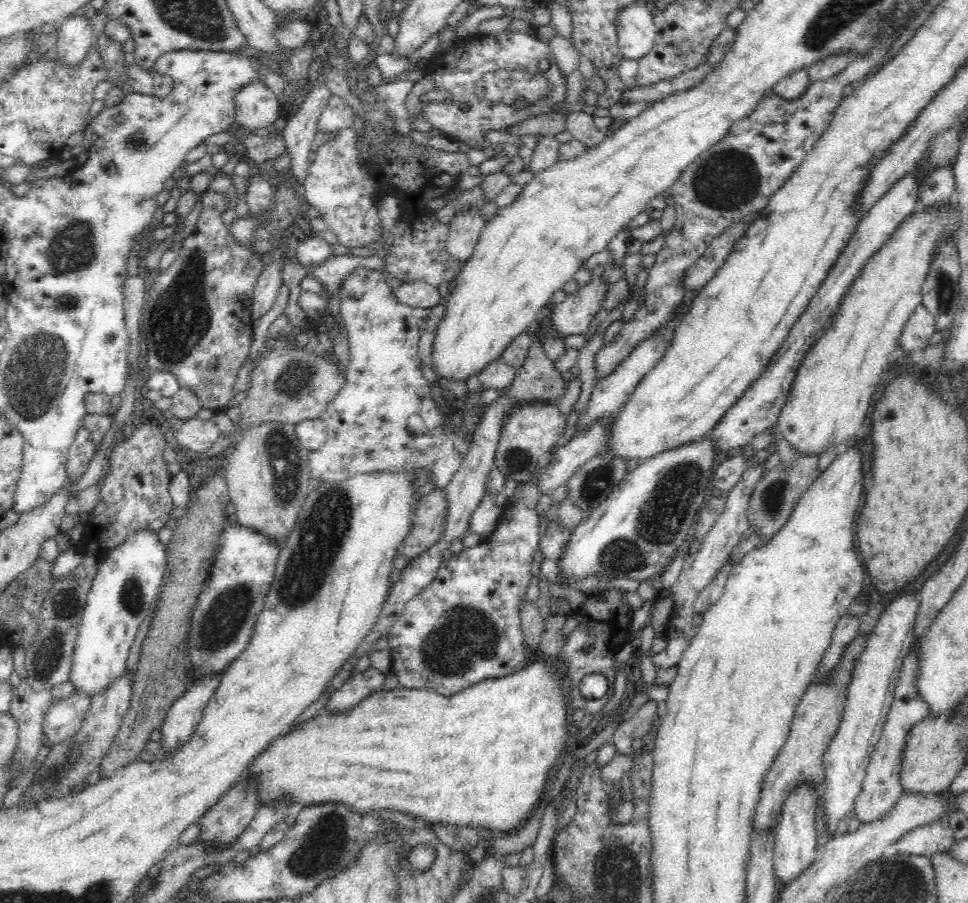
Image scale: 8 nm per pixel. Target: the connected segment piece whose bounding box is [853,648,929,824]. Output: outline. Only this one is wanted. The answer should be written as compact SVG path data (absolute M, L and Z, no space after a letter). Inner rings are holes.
M910 648L908 656L902 664L898 684L894 690L892 705L889 707L887 720L880 740L876 743L870 757L861 792L856 797L853 812L862 823L883 819L895 807L900 795L904 793L900 785L900 762L902 762L902 746L908 730L929 717L929 707L924 699L918 697L917 667L919 661Z

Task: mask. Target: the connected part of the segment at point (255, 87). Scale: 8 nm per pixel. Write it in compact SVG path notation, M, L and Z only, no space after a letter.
M252 80L242 84L234 94L235 120L248 130L270 126L278 118L278 107L281 105L277 95L264 83Z

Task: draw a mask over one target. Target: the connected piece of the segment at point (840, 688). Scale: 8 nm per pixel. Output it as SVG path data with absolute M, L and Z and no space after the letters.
M858 632L844 648L838 667L826 677L818 678L812 682L812 685L806 690L806 694L800 699L790 734L770 765L766 778L764 778L762 796L756 805L753 818L753 836L757 836L762 830L768 830L772 824L776 824L786 798L792 794L796 787L803 783L824 783L823 754L840 726L846 706L848 686L852 681L852 672L857 660L866 649L868 639L869 634Z

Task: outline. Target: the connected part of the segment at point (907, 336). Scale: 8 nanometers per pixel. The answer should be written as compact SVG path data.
M923 305L917 307L904 325L899 344L908 354L917 355L929 344L928 340L936 332L936 320Z

